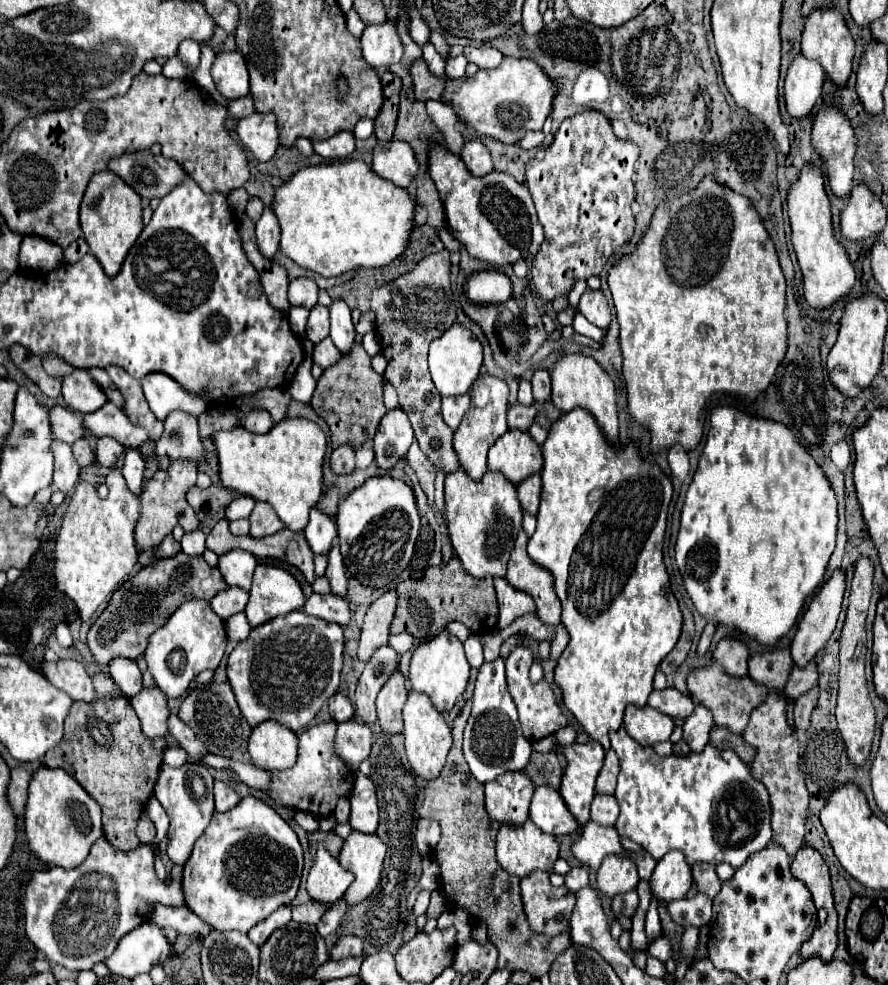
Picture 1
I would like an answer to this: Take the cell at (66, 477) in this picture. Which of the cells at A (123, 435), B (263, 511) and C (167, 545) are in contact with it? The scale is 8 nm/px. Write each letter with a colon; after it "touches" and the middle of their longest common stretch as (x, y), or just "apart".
A: apart
B: apart
C: apart

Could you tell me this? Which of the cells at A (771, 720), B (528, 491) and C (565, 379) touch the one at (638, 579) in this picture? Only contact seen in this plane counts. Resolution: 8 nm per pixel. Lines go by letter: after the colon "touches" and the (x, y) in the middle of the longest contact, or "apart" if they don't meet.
A: apart
B: touches (539, 493)
C: touches (596, 423)

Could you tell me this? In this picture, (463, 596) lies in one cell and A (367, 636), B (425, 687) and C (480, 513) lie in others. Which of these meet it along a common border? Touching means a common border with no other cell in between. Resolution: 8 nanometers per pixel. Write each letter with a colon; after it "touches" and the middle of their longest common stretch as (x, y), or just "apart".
A: touches (395, 608)
B: touches (433, 636)
C: touches (468, 572)

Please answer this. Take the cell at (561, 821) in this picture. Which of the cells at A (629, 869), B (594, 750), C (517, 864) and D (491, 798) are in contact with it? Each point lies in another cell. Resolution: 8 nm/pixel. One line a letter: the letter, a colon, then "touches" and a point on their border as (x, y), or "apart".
A: apart
B: touches (568, 808)
C: touches (541, 828)
D: touches (530, 803)

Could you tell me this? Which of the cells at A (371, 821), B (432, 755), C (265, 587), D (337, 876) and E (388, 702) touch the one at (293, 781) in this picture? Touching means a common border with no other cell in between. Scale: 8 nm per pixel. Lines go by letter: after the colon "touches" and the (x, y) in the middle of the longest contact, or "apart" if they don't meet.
A: touches (352, 785)
B: apart
C: apart
D: apart
E: apart

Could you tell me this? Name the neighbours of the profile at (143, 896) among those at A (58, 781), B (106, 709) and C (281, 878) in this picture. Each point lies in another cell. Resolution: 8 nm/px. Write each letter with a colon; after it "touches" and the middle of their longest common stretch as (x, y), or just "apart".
A: touches (80, 863)
B: touches (117, 848)
C: touches (182, 891)

